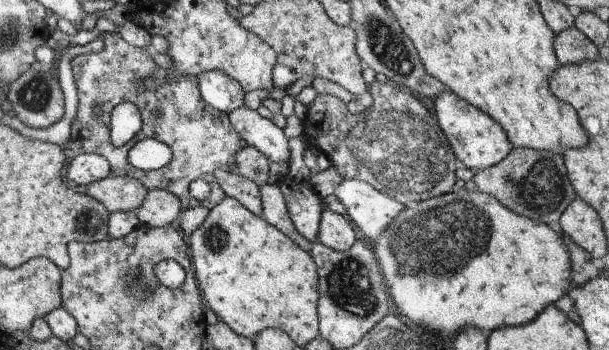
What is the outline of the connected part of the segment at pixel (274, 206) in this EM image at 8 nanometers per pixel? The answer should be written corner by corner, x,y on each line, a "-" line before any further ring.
267,182
262,183
259,185
259,189
263,202
262,217
309,252
312,243
306,240
293,225
287,211
285,196
280,190
278,183
274,185

